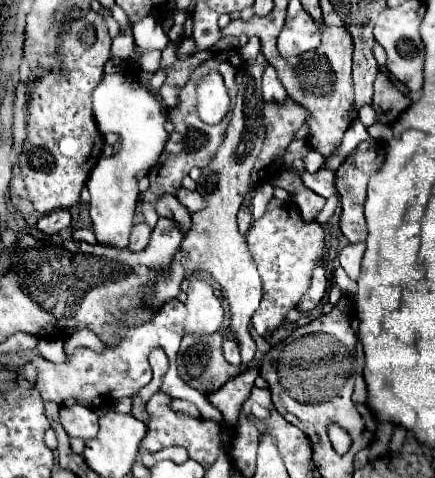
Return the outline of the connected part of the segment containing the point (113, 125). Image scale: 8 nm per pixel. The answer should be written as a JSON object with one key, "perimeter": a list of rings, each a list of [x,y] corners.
{"perimeter":[[[130,72],[118,74],[104,74],[102,82],[96,86],[94,94],[94,116],[100,132],[116,132],[120,134],[120,150],[110,156],[102,158],[88,178],[90,190],[90,218],[96,240],[100,244],[126,248],[128,236],[134,226],[134,210],[138,202],[138,176],[146,176],[158,162],[164,144],[168,140],[168,132],[164,124],[168,122],[168,110],[164,102],[150,92],[140,80],[134,78]]]}

